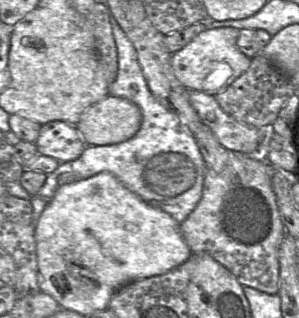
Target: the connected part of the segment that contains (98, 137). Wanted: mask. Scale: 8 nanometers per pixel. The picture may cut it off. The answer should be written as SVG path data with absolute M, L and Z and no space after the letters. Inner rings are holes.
M108 94L90 106L76 128L86 145L111 145L127 141L140 129L142 114L132 101Z

